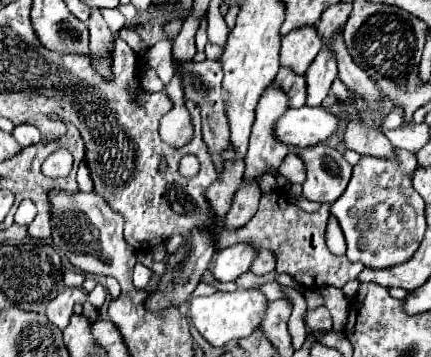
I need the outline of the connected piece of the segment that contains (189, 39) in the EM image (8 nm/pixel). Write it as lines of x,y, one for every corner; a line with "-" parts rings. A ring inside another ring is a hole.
191,16
189,20
185,20
179,36
173,42
173,60
183,64
189,62
195,56
195,32
199,26
199,16

